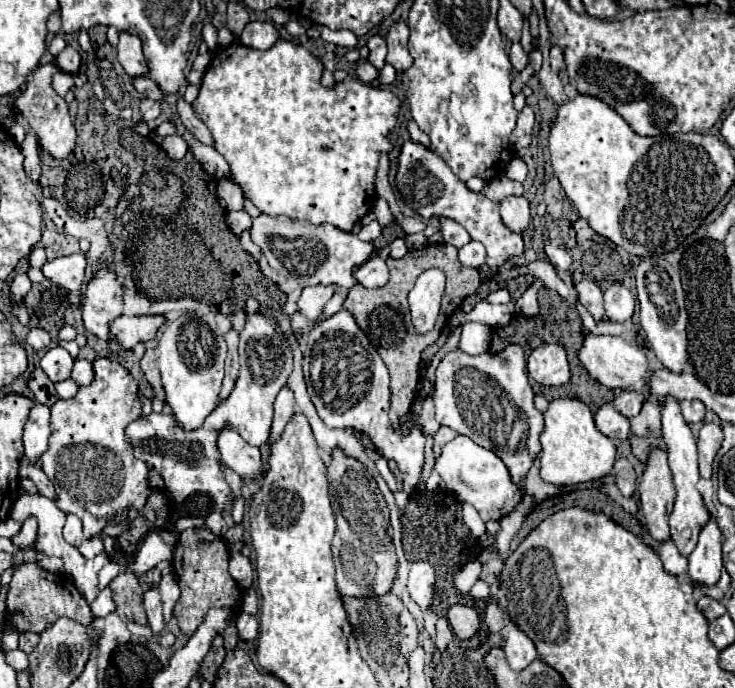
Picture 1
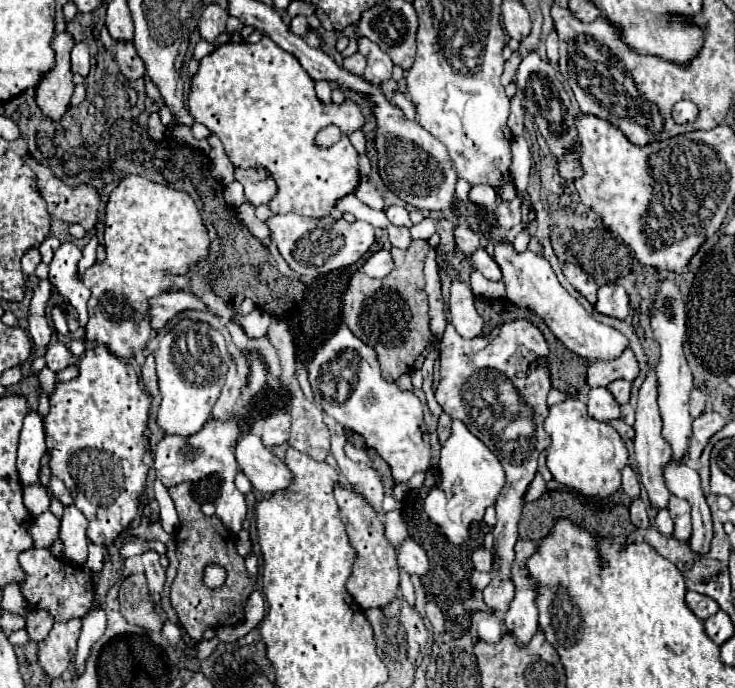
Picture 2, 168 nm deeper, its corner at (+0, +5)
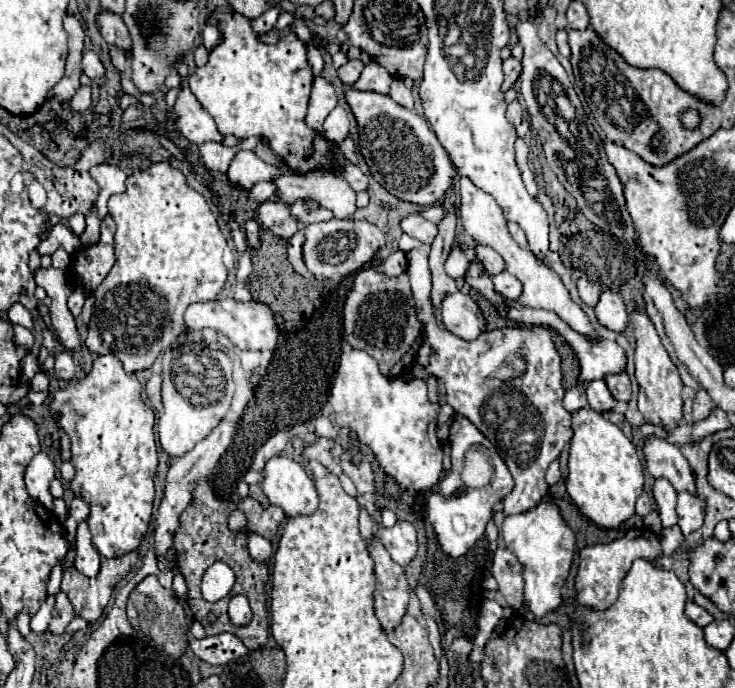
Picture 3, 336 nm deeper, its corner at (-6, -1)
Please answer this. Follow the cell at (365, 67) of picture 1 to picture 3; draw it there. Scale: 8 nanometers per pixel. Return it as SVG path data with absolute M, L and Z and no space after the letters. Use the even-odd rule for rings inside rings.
M350 60L348 64L338 68L338 76L344 84L354 84L360 78L362 70L364 70L364 64L360 60Z

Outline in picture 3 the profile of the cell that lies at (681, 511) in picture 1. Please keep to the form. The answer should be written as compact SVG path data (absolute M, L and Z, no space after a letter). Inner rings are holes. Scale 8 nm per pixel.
M689 492L677 494L676 512L678 526L682 528L684 536L698 530L704 522L704 502L698 496L692 496Z

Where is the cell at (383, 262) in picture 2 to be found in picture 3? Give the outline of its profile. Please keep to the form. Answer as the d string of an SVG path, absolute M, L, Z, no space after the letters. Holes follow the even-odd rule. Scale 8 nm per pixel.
M394 252L394 254L390 254L384 262L382 262L382 272L386 274L386 276L400 276L402 272L406 270L406 254L404 252Z

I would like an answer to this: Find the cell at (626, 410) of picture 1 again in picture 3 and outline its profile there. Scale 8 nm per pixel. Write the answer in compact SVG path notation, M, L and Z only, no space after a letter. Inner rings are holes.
M622 372L618 376L608 376L606 378L606 384L612 392L612 396L618 400L618 402L630 402L630 396L632 396L632 386L630 386L630 380L628 380L628 374Z

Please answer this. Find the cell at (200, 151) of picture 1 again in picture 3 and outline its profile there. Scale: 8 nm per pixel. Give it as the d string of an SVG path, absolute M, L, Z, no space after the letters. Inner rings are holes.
M282 172L272 182L276 184L276 198L286 206L292 206L300 198L314 196L322 208L330 208L332 204L336 218L348 218L356 210L356 192L338 172L310 172L310 176Z

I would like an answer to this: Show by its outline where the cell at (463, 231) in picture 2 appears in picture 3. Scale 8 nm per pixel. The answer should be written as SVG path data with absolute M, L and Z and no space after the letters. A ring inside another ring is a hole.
M476 244L474 246L474 256L476 260L480 260L484 264L484 268L490 272L490 274L498 274L504 270L504 260L502 256L498 256L498 252L494 252L490 246L484 246L484 244Z

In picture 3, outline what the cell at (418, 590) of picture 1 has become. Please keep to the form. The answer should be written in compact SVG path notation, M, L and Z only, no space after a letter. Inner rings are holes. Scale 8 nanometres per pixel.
M398 520L392 528L382 528L378 536L396 564L406 566L416 556L416 530L410 522Z

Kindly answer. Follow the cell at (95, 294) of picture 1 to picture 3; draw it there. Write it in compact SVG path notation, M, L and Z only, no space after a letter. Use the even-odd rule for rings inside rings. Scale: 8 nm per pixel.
M166 162L152 164L140 174L128 176L126 192L108 200L108 214L116 222L116 264L94 290L94 314L88 324L86 346L96 354L114 354L126 372L150 368L164 348L170 348L184 332L182 314L192 302L214 300L222 290L228 270L222 264L226 240L204 196L188 188L180 170Z

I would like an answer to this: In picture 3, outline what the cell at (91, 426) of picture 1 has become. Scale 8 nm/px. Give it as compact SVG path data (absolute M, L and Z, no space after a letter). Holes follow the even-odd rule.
M114 354L98 356L94 360L92 370L84 378L80 378L74 384L68 384L66 388L60 388L60 390L54 392L54 396L50 400L50 416L54 420L54 426L56 428L62 428L68 434L68 438L70 438L70 454L72 454L70 456L70 462L76 468L76 476L70 482L70 488L72 488L72 492L76 496L82 496L82 500L86 500L86 504L90 506L90 516L88 516L86 522L88 522L90 532L92 532L92 544L94 544L94 548L100 552L100 556L106 556L106 558L124 556L124 554L136 550L138 544L140 544L140 540L142 540L142 536L148 530L148 524L150 524L152 502L154 502L154 474L156 474L156 468L158 468L158 452L156 452L156 440L154 440L154 430L152 430L154 428L154 410L148 404L144 404L144 400L142 400L142 384L138 382L136 374L126 374L124 368L122 368L122 364L120 364L120 360Z

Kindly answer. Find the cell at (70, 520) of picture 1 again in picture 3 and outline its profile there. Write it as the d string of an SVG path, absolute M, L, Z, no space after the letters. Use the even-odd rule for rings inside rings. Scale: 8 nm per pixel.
M80 522L76 528L76 558L74 568L82 572L84 576L96 576L100 568L100 554L92 546L92 534L88 530L86 522Z

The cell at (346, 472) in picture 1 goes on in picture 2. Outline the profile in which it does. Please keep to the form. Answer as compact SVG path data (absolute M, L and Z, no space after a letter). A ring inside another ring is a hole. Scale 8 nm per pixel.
M336 486L336 502L340 508L340 516L346 524L346 532L350 538L350 544L356 550L356 562L352 576L348 580L348 592L354 596L354 600L364 608L384 608L388 606L398 592L400 574L398 574L398 562L396 562L396 550L384 536L384 526L376 514L376 510L354 490Z

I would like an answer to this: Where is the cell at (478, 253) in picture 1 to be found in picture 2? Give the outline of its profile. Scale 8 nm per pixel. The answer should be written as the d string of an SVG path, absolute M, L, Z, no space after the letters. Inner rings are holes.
M478 248L474 254L470 254L472 262L474 262L474 268L478 272L482 272L488 280L502 280L502 272L500 272L500 266L494 262L494 258L490 258L486 254L484 248Z

